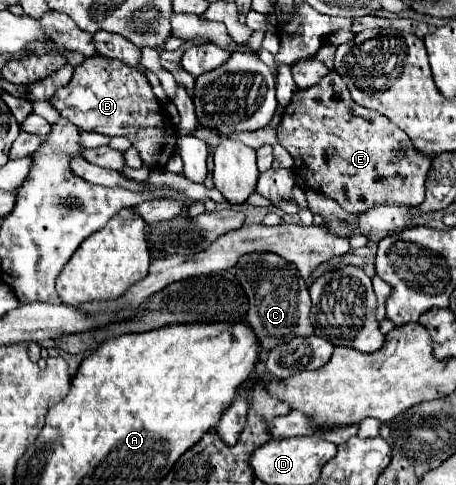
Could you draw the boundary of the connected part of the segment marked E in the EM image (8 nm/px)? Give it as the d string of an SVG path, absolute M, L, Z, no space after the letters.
M329 72L313 88L295 92L291 104L283 112L277 136L279 144L293 156L293 172L299 180L305 182L307 188L335 200L347 212L365 212L379 204L419 206L425 198L425 180L431 168L431 158L423 158L423 154L413 150L407 134L391 124L389 118L351 102L349 90L337 72Z

